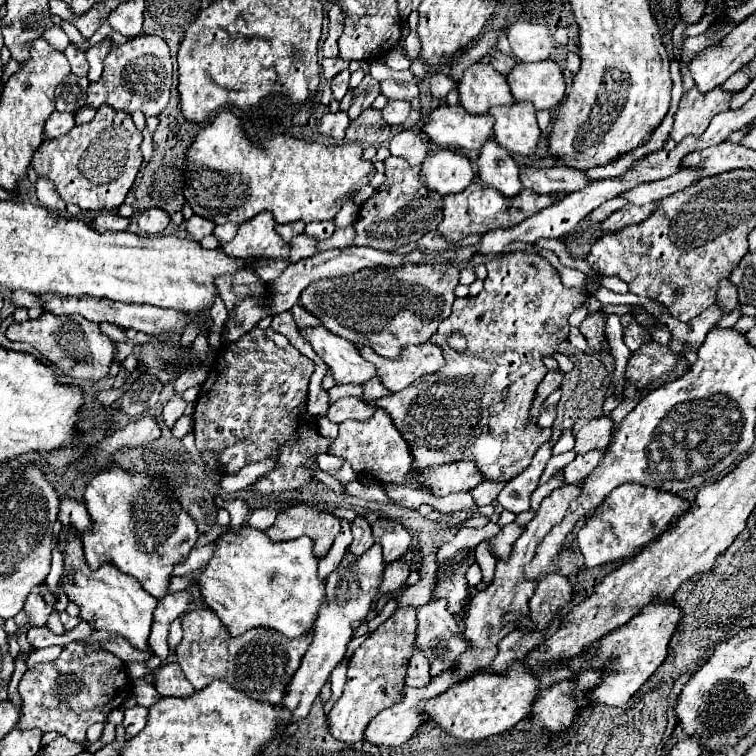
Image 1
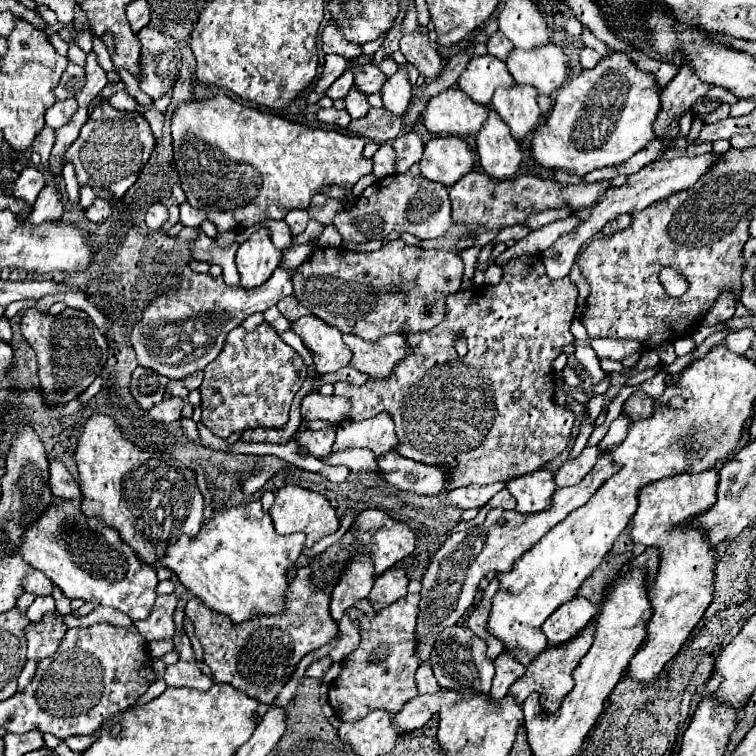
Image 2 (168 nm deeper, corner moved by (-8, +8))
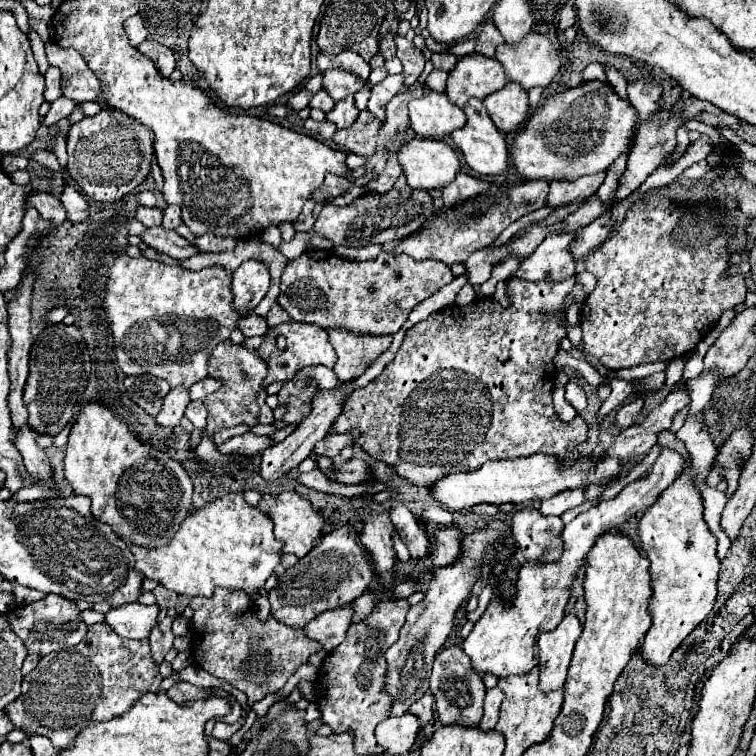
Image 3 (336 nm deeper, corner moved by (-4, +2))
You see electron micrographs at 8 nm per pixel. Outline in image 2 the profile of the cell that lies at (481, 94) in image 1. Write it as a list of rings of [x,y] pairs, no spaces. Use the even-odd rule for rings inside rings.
[[[487,53],[481,57],[471,57],[465,71],[459,75],[457,85],[475,103],[489,105],[491,95],[495,93],[497,87],[513,87],[515,81],[507,71],[505,63]]]

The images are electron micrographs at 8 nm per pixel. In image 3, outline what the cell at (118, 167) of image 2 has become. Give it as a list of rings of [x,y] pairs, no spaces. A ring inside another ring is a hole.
[[[101,109],[95,117],[85,117],[71,127],[67,135],[67,153],[67,171],[79,189],[95,201],[113,203],[131,193],[149,175],[153,133],[117,109]]]

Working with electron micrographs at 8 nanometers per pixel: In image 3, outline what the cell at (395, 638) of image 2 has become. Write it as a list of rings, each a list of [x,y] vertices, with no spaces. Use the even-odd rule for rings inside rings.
[[[383,599],[371,615],[359,623],[351,623],[347,639],[325,657],[315,683],[315,699],[323,721],[333,733],[353,731],[355,751],[361,755],[377,753],[375,727],[391,713],[391,701],[387,701],[387,693],[383,693],[383,681],[387,679],[385,651],[399,639],[399,629],[405,623],[409,607],[407,599]]]

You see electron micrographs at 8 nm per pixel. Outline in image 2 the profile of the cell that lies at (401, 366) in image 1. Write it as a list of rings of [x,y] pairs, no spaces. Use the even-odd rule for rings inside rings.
[[[343,335],[345,345],[351,349],[353,359],[349,365],[353,365],[357,371],[367,373],[371,379],[383,379],[391,375],[397,359],[403,359],[407,355],[405,341],[399,341],[399,335],[385,335],[379,341],[363,341],[355,335]]]

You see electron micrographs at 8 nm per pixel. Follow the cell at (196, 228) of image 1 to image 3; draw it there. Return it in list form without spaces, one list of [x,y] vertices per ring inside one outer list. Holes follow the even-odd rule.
[[[167,205],[167,209],[163,211],[163,227],[165,229],[177,229],[179,225],[183,225],[179,205]]]

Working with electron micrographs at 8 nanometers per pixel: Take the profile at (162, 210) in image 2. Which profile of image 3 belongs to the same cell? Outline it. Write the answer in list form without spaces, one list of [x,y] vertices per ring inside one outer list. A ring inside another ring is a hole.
[[[139,207],[137,209],[137,219],[145,227],[159,227],[161,219],[163,219],[163,211],[157,209],[157,207]]]

